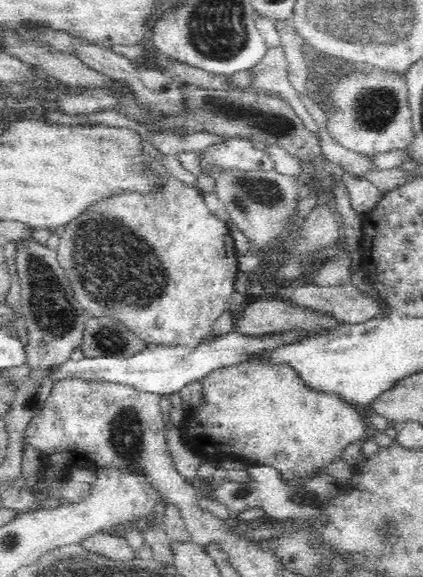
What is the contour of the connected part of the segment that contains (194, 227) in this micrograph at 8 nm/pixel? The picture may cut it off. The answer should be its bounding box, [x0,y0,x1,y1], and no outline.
[57,159,238,348]

